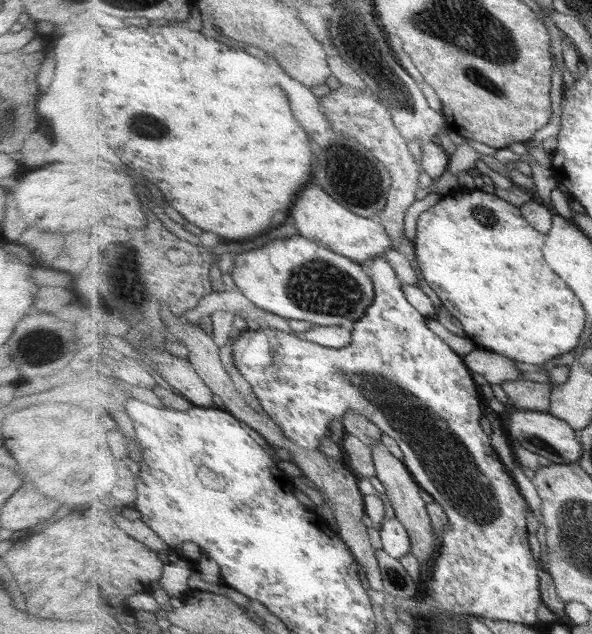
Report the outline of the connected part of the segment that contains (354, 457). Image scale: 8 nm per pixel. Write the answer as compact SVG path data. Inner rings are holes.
M345 433L342 445L346 453L346 462L361 477L377 477L377 463L373 457L373 447L351 433Z

